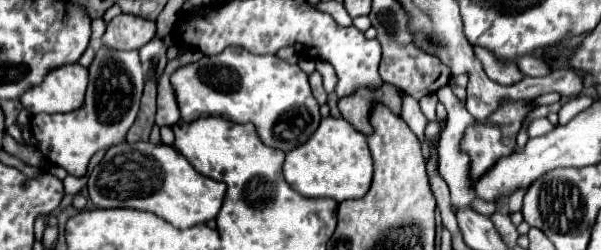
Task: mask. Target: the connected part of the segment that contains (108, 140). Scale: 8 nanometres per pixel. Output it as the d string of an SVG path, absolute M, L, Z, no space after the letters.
M100 46L92 64L88 66L88 90L82 108L70 114L34 114L30 116L30 130L36 138L36 148L40 154L62 166L72 176L84 176L90 158L102 150L110 148L126 138L126 132L134 124L140 108L140 96L144 88L144 68L138 58L138 50L112 50Z

